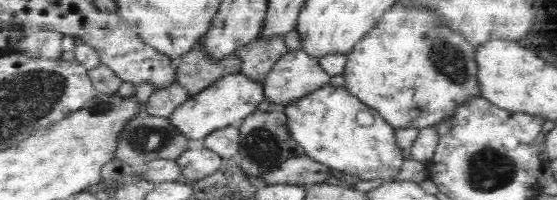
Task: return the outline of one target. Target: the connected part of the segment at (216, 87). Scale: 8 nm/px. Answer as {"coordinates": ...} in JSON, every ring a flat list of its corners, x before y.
{"coordinates":[[240,69,234,73,224,74,215,79,209,86,192,95,186,103,182,103,172,113,171,121,185,135,188,135,189,139,198,140,216,129,226,127,226,125,239,124,251,113,258,111,258,105,266,100,265,77,264,80,256,80,252,74,242,72]]}

